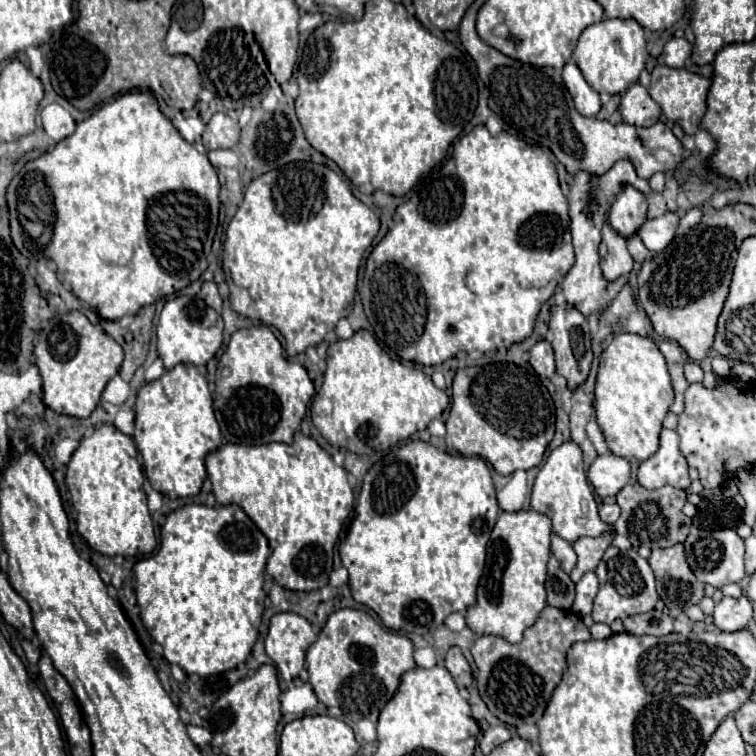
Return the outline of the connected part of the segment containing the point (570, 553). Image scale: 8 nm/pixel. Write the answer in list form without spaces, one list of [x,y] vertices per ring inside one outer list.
[[[552,534],[552,554],[556,556],[556,560],[560,562],[562,570],[566,574],[570,574],[576,566],[576,552],[572,550],[570,542],[564,542],[562,538],[556,538],[556,534]]]

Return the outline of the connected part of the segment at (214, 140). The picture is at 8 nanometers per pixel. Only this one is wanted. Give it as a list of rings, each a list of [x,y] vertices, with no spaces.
[[[214,114],[210,122],[206,124],[206,130],[202,134],[202,142],[208,150],[218,148],[234,148],[240,140],[240,126],[236,120],[232,120],[228,114]]]

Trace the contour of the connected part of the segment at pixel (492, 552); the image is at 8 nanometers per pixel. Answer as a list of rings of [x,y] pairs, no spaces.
[[[518,510],[518,512],[502,512],[496,520],[496,526],[490,534],[490,542],[486,546],[486,566],[478,584],[476,606],[470,606],[466,612],[466,624],[478,636],[496,634],[508,642],[520,642],[522,632],[536,622],[540,610],[546,606],[546,564],[550,558],[550,522],[548,516],[536,510]]]

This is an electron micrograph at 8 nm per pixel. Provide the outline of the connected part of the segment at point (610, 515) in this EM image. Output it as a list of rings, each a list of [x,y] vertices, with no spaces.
[[[604,504],[604,506],[600,506],[598,514],[600,514],[600,518],[602,518],[606,524],[612,526],[612,524],[618,520],[618,516],[620,516],[620,508],[618,508],[618,504]]]

